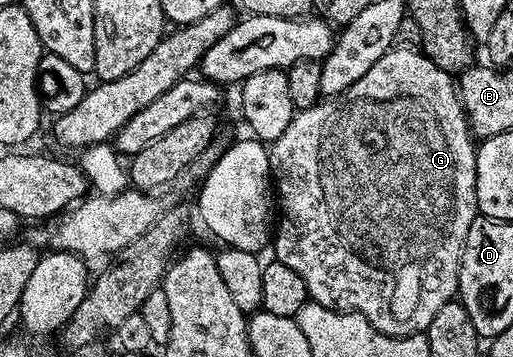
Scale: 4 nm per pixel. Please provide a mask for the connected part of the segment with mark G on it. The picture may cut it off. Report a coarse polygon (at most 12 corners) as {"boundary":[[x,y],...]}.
{"boundary":[[395,46],[268,151],[273,259],[385,336],[455,299],[476,137]]}

